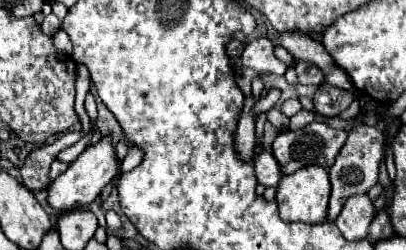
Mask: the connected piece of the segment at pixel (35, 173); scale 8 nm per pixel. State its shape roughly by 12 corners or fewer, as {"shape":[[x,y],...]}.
{"shape":[[83,131],[31,151],[19,169],[29,191],[47,189],[51,163]]}

